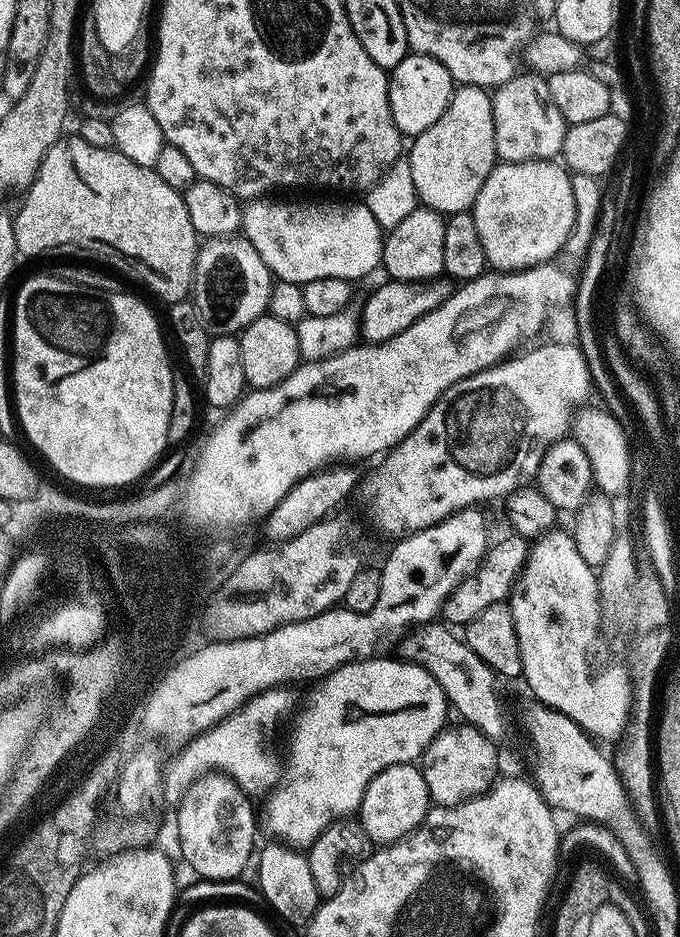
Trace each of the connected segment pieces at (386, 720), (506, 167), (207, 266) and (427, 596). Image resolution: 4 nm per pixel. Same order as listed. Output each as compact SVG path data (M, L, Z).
M403 658L396 660L357 660L343 664L324 677L312 700L312 732L296 744L286 779L267 797L268 828L277 841L297 850L307 849L324 832L324 827L359 809L366 786L379 772L395 764L410 764L421 759L428 745L445 727L450 705L442 686L428 671Z
M555 159L527 160L521 164L497 163L482 190L478 190L478 198L470 211L474 226L478 226L478 236L482 238L482 248L486 250L486 258L493 269L516 270L521 266L551 261L555 257L552 255L567 245L576 217L572 176L569 169Z
M243 235L208 238L196 253L194 303L204 327L212 334L239 334L269 311L274 277L258 250Z
M476 506L461 509L444 519L444 526L431 524L424 528L424 534L411 533L416 539L418 548L418 582L408 582L408 600L404 604L396 604L394 608L402 608L402 620L409 630L419 625L435 621L441 615L448 595L459 584L476 571L476 565L484 558L490 547L488 540L488 520Z

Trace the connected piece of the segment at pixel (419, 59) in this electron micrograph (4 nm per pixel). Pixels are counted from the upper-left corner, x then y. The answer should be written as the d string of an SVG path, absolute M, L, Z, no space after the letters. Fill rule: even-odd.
M409 54L404 56L398 66L391 69L388 77L388 97L390 98L390 114L398 126L398 130L405 137L415 138L422 134L446 110L454 91L454 81L450 70L442 66L433 56Z

